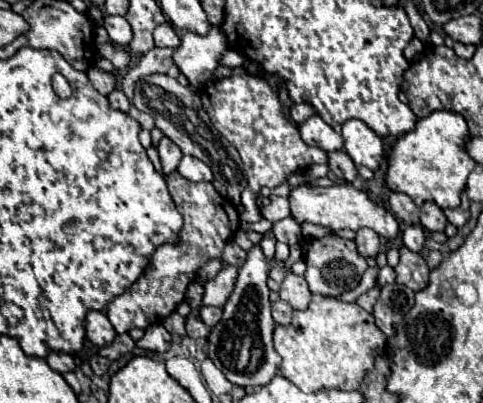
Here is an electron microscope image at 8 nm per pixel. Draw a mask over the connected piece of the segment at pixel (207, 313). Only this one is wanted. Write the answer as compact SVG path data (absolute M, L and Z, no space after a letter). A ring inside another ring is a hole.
M204 305L204 307L198 311L198 315L200 315L200 319L202 319L208 327L214 327L214 325L218 323L218 319L222 317L222 309L220 309L220 307L208 307L208 305Z

